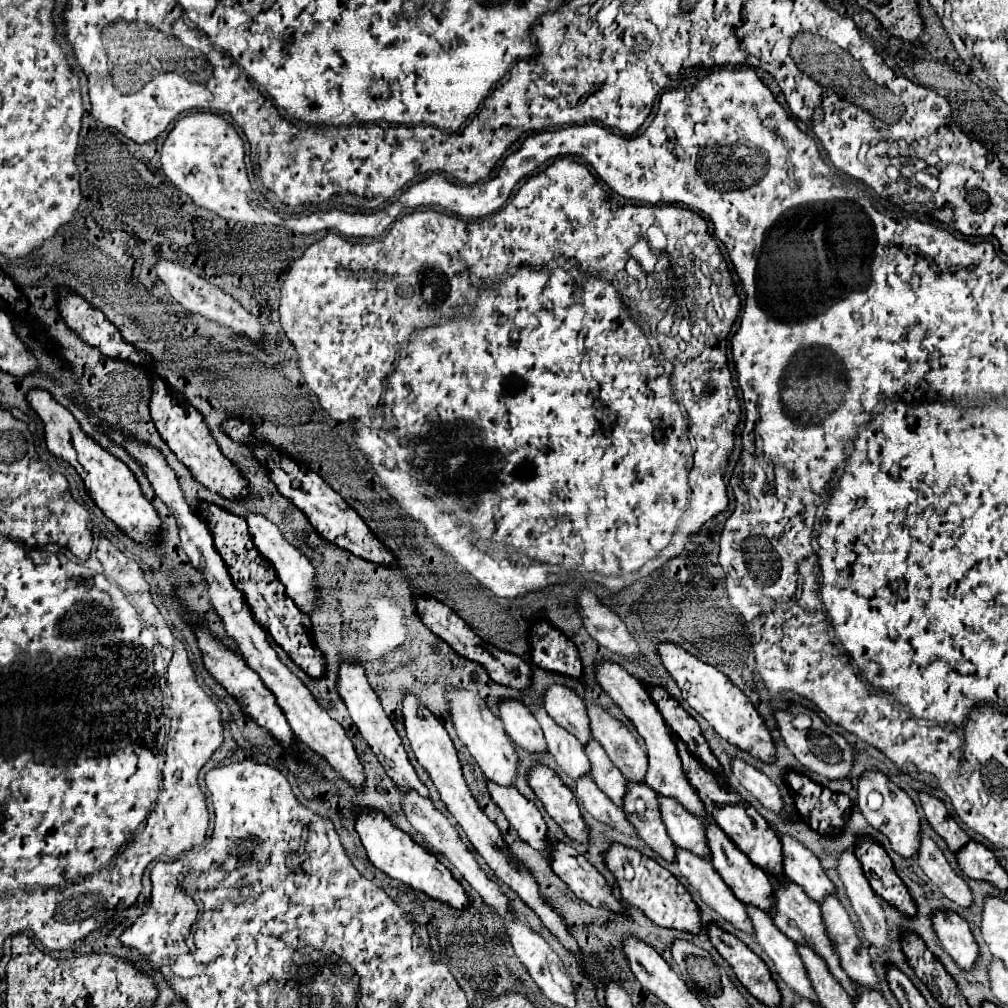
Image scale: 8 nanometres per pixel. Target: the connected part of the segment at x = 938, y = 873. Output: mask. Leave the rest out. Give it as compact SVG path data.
M922 832L920 852L918 852L918 864L946 898L956 902L960 908L968 908L972 904L972 892L968 884L952 870L942 850L924 832Z

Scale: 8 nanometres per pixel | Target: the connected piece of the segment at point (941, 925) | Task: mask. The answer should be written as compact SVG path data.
M936 912L934 930L940 938L942 948L954 958L954 962L960 968L972 970L976 966L980 950L972 936L972 930L964 918L960 918L954 912Z

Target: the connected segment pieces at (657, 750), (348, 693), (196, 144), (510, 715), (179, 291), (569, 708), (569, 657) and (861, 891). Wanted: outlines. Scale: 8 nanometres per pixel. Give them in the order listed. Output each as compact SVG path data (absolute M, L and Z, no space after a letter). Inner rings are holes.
M598 662L596 664L596 678L598 678L600 686L606 690L606 694L632 720L632 724L636 726L638 734L644 738L644 742L648 746L650 766L648 766L648 774L646 774L646 784L652 790L656 790L660 796L668 796L668 798L678 800L690 814L694 814L702 822L710 822L710 818L708 818L708 814L704 810L704 804L698 798L698 792L692 788L692 784L688 782L688 778L686 778L686 774L682 770L682 760L678 756L678 748L676 748L676 742L672 738L672 732L666 726L666 722L664 722L658 706L654 704L654 700L644 690L644 686L636 678L632 678L624 668L620 668L616 662Z
M342 662L340 666L340 676L338 676L338 690L340 690L340 696L354 720L354 724L358 726L362 738L368 742L368 746L372 748L372 752L376 754L376 758L380 760L380 764L384 766L384 772L392 778L392 782L402 790L402 792L418 792L420 796L428 798L428 788L420 782L418 774L414 772L408 756L406 756L406 750L402 746L402 740L394 728L394 724L390 722L390 718L386 716L386 712L382 710L380 706L380 700L378 696L374 694L374 690L370 688L368 680L366 680L366 674L364 674L364 668L360 664L348 664L348 662Z
M192 112L176 122L162 146L162 170L168 180L200 208L236 222L274 222L286 224L276 214L252 204L250 180L244 164L244 142L238 132L222 116L212 112Z
M504 700L500 704L498 716L502 718L504 728L516 746L520 746L522 750L526 750L530 754L548 752L542 728L540 728L538 720L532 716L528 706L524 706L516 700Z
M158 258L156 264L154 264L154 272L158 276L158 280L162 280L170 292L170 296L188 312L196 312L196 314L202 314L204 318L208 320L214 320L218 324L224 324L228 328L232 328L234 332L240 332L244 336L248 336L250 340L254 342L260 342L262 340L262 332L260 332L260 324L258 320L246 312L230 294L222 292L220 288L216 288L214 284L206 282L204 278L196 276L192 270L184 268L182 264L174 262L174 260L166 260L166 258Z
M552 686L546 692L544 708L550 714L550 718L556 720L556 724L564 730L572 732L582 742L582 746L586 746L592 740L586 706L576 692L564 686Z
M538 620L532 626L532 662L544 670L570 678L582 678L582 662L578 648L560 630Z
M848 850L838 858L838 874L840 874L840 880L844 882L852 908L858 914L858 920L864 928L864 938L870 944L874 944L882 950L888 950L890 948L888 924L886 924L886 916L882 910L880 898L870 888L866 876L864 876L862 864L854 856L854 852Z

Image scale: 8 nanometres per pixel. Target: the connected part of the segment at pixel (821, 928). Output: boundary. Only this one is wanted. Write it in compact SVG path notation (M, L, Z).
M784 882L784 884L776 884L776 912L772 914L772 922L778 926L780 932L784 932L790 940L794 940L796 944L804 944L808 948L812 948L814 952L820 952L820 956L824 958L824 962L828 964L830 972L834 974L834 978L842 984L842 988L850 994L850 998L858 998L860 988L854 980L848 978L848 974L842 970L840 966L840 958L836 956L836 950L828 938L826 926L822 922L822 912L820 912L820 904L816 904L812 898L808 898L804 894L804 890L796 884Z

